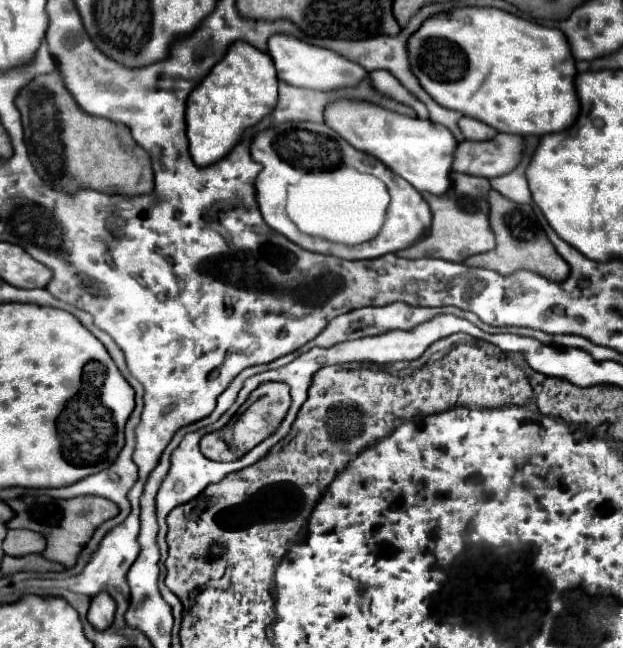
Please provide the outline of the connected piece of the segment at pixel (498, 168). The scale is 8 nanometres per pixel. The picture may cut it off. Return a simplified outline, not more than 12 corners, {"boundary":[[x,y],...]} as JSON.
{"boundary":[[496,134],[456,146],[452,170],[482,178],[518,166],[524,140]]}

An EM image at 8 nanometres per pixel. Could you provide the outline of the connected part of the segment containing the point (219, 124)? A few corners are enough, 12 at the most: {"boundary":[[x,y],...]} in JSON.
{"boundary":[[248,42],[190,92],[196,166],[224,158],[276,106],[272,58]]}

